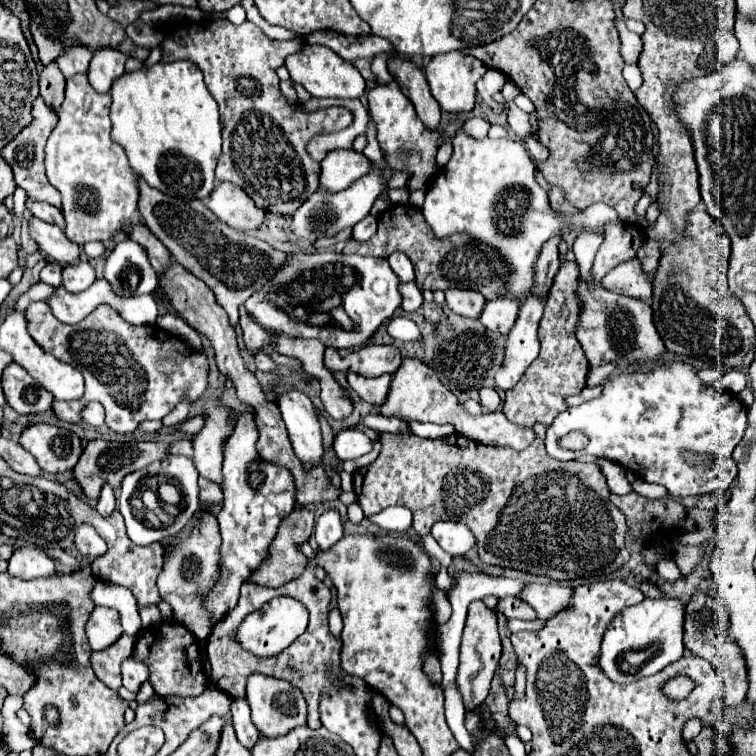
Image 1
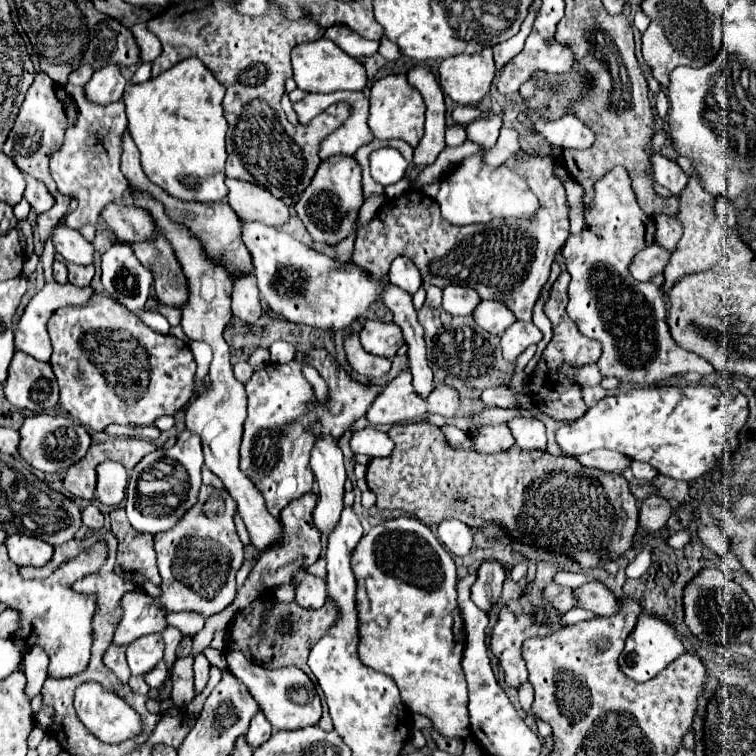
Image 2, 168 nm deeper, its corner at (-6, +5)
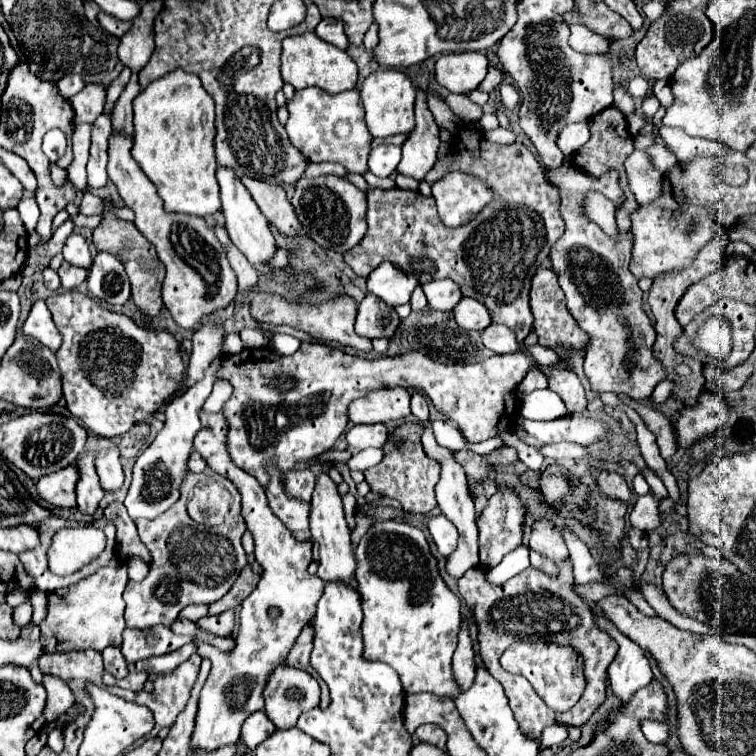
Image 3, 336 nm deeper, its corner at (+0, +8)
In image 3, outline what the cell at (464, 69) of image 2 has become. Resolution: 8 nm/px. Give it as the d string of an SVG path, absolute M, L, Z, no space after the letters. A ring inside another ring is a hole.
M481 51L441 55L435 63L435 79L451 93L467 95L479 87L487 75L487 55Z

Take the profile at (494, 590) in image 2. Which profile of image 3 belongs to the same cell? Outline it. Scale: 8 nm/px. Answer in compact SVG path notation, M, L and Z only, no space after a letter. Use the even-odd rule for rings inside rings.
M497 491L491 499L485 511L477 517L479 527L479 557L481 567L495 567L501 563L501 559L517 549L521 545L521 525L525 521L525 509L519 503L519 497L511 491Z

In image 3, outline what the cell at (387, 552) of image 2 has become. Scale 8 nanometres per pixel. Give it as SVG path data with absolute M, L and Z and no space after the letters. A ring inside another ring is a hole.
M377 521L361 537L357 549L357 593L361 595L363 607L363 655L365 661L385 661L393 667L401 679L403 691L407 695L433 693L441 699L457 699L461 693L453 669L451 657L457 647L457 631L461 623L459 597L447 587L439 575L437 559L429 549L425 533L405 521Z

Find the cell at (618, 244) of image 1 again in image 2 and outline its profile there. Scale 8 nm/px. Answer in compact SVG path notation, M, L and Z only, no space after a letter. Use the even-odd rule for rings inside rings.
M615 166L609 170L601 180L593 184L595 196L591 208L585 208L585 226L579 234L571 234L563 246L563 260L567 266L567 272L571 274L569 282L569 304L567 304L567 314L569 318L577 324L579 332L597 338L603 344L603 354L597 362L599 370L603 376L615 376L621 382L629 384L639 384L639 386L655 386L665 382L671 376L697 372L701 376L713 374L711 364L703 360L701 356L683 350L669 334L669 326L665 322L665 296L661 286L655 284L641 284L635 282L633 276L629 274L629 264L633 256L643 250L653 238L655 238L655 222L643 212L641 218L641 208L635 200L635 192L631 188L629 174L623 166Z

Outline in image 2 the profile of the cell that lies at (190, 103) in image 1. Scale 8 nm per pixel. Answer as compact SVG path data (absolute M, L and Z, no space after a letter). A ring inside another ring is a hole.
M195 57L179 62L145 84L127 88L123 98L129 120L127 128L141 152L143 170L169 196L185 202L225 200L227 121L221 108L223 94L223 86Z

